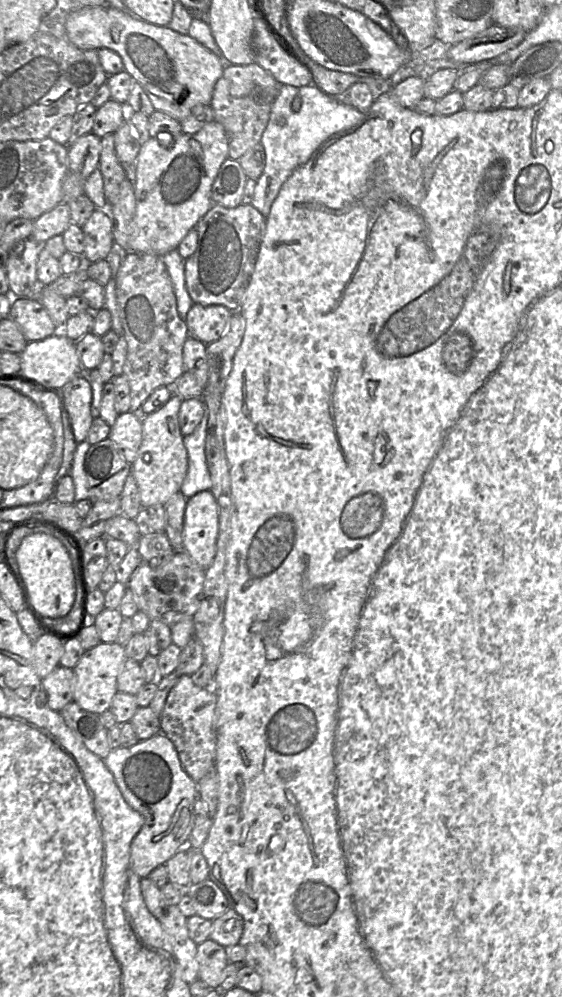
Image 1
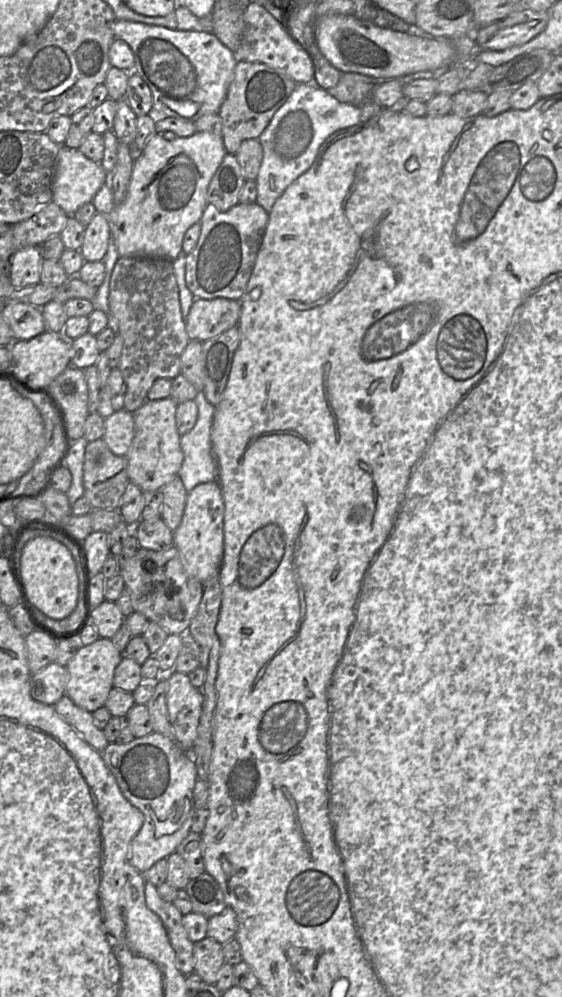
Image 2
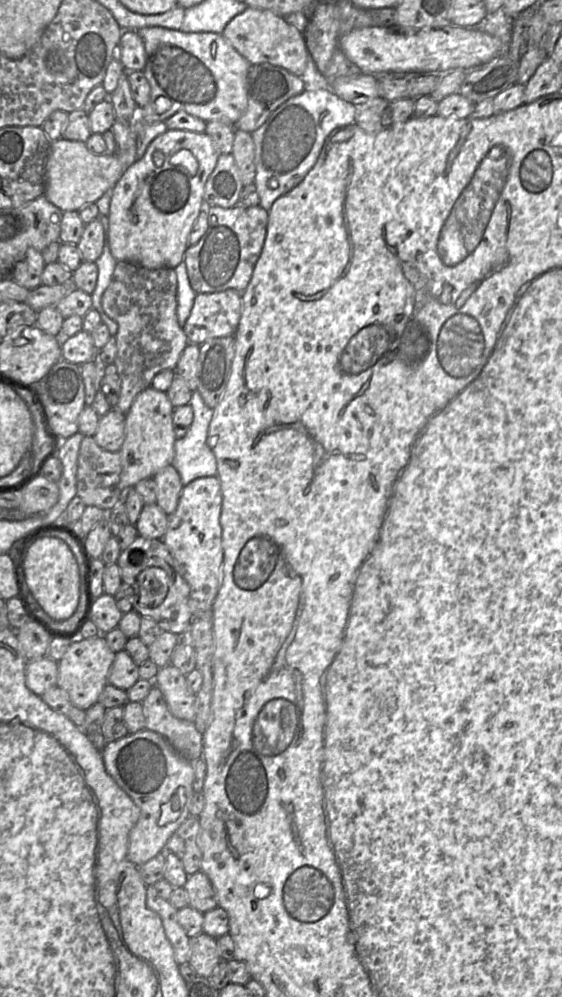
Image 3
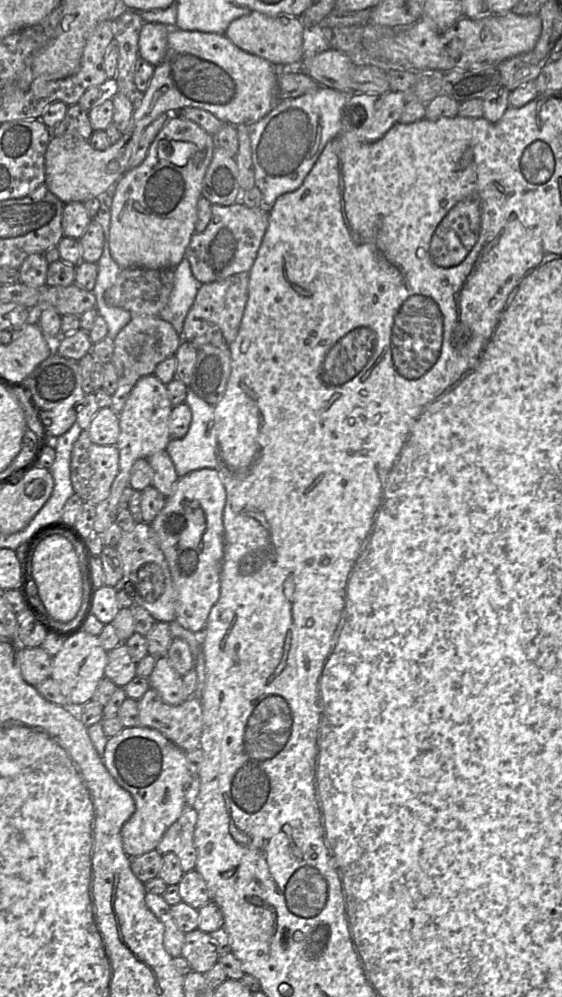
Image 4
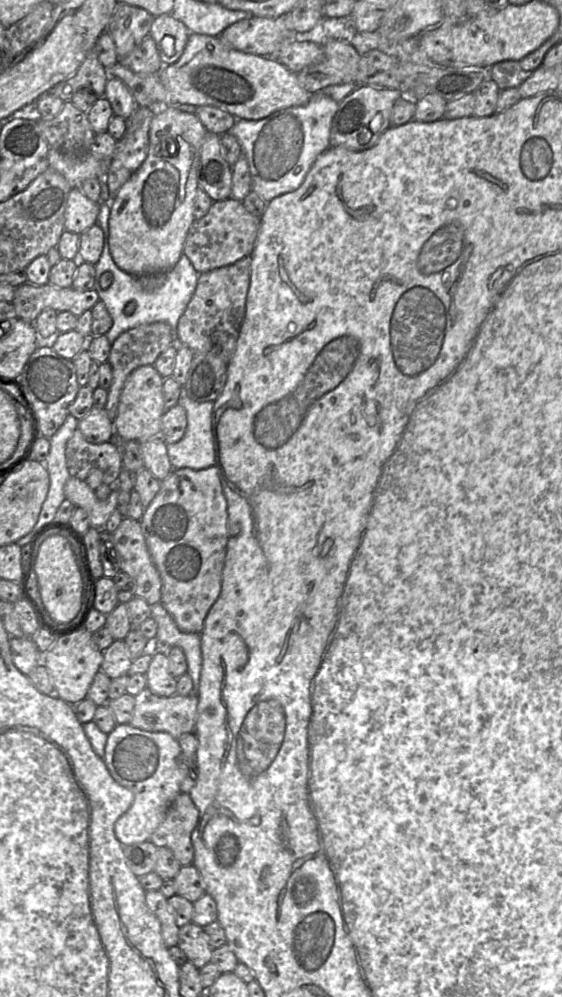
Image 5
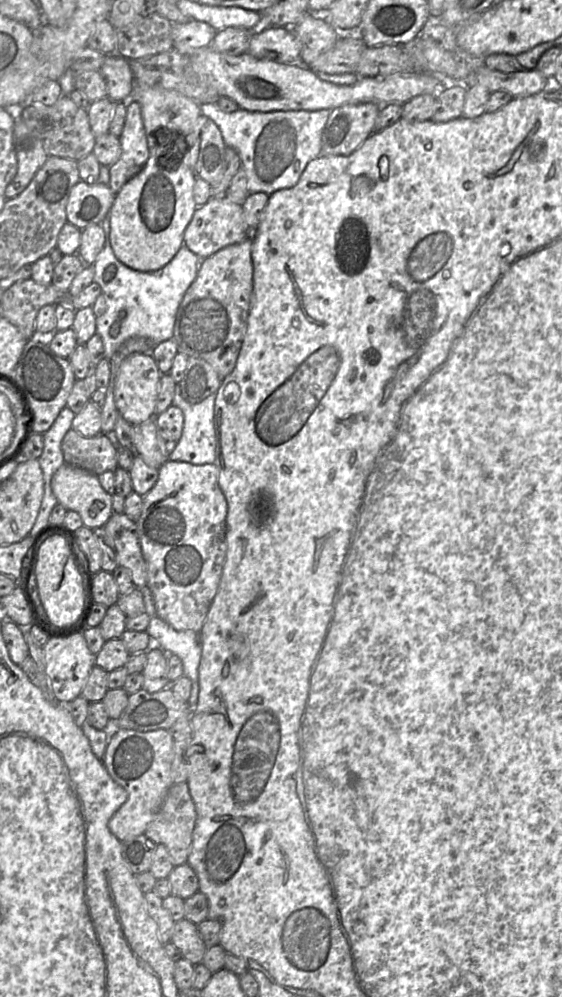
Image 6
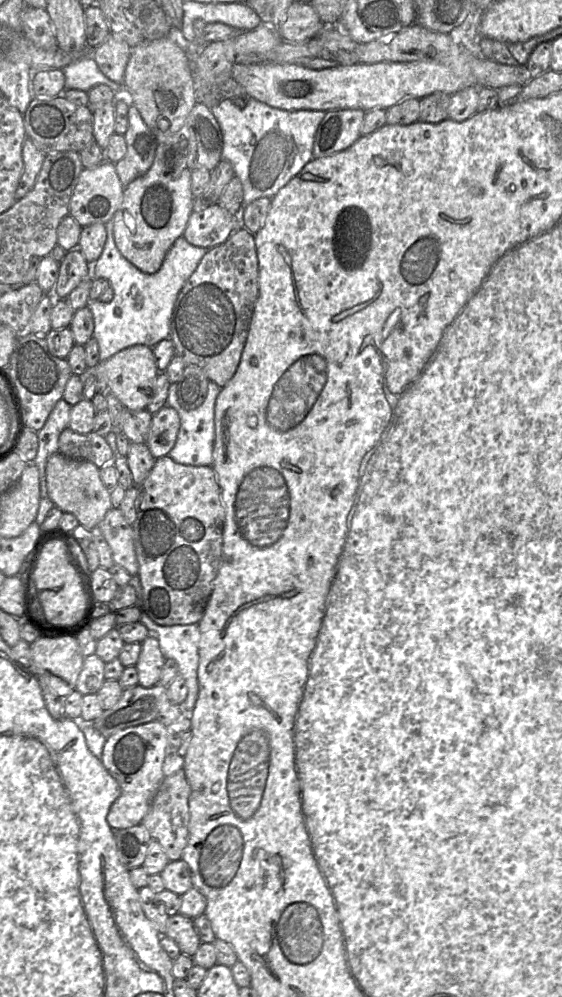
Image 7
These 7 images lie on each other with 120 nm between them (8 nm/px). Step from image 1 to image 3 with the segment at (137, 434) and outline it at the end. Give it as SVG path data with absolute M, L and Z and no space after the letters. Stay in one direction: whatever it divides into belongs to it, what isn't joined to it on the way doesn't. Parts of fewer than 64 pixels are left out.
M113 409L100 417L94 440L104 450L120 452L125 440L125 414Z

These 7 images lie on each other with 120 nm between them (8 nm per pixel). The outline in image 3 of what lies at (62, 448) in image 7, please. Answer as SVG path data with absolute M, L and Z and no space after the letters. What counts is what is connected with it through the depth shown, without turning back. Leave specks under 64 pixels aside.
M84 436L80 444L77 466L77 495L86 506L97 506L107 512L122 500L125 491L119 487L122 462L120 452L102 449L92 436Z

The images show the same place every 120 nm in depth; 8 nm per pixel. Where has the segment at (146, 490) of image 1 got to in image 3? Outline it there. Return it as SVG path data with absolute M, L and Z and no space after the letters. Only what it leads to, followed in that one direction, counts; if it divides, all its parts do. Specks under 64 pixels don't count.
M144 389L134 399L125 414L125 440L120 449L122 471L119 487L122 491L134 487L139 481L154 477L162 468L172 464L177 439L173 427L173 411L167 393L154 389Z

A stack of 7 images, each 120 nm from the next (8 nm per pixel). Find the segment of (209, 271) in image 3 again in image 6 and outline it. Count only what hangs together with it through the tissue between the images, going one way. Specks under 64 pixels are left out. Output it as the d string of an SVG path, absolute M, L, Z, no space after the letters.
M225 196L212 197L204 205L196 208L184 231L184 245L205 259L226 246L250 238L252 231L245 220L242 205L231 202Z

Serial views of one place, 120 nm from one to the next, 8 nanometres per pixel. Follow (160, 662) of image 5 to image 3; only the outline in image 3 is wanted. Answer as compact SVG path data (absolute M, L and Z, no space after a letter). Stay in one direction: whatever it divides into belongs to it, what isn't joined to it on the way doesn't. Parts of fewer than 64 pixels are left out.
M168 664L159 667L153 683L161 690L170 712L177 718L193 721L196 715L196 693L187 685L186 675Z

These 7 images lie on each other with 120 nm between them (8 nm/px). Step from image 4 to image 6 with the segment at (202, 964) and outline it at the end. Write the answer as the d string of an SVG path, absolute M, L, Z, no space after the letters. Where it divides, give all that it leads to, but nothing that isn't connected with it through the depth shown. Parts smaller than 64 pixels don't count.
M187 919L175 922L171 942L181 952L182 958L193 965L202 963L207 947L197 925Z

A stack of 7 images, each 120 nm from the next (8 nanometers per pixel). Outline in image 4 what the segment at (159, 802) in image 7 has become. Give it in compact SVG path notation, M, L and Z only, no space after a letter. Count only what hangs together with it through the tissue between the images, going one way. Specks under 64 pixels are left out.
M185 805L180 817L163 834L156 849L163 855L174 853L184 873L195 870L197 852L194 846L194 831L197 812L194 807Z

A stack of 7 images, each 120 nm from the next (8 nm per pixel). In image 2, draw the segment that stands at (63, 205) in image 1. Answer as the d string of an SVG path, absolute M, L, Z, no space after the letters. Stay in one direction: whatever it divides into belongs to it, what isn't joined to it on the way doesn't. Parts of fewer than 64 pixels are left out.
M51 201L30 218L13 224L14 249L17 250L25 246L40 247L49 238L61 233L68 216Z

